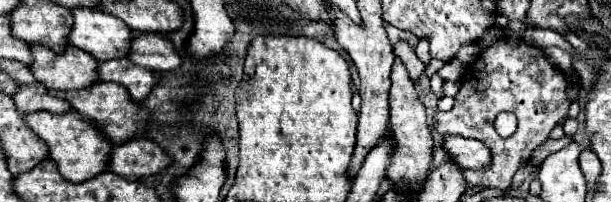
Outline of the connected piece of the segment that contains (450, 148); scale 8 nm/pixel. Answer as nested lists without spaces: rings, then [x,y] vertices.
[[[445,135],[443,147],[463,169],[485,169],[491,165],[491,151],[477,139]]]

